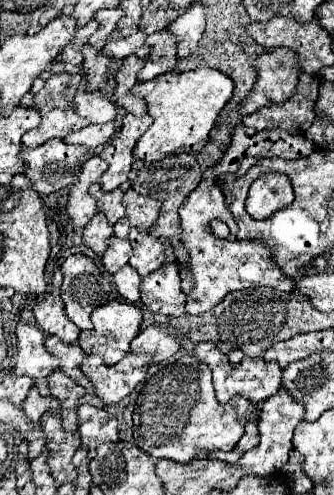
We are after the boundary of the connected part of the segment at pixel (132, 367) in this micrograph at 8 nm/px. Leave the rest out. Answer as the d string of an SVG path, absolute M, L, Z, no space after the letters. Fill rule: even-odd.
M127 353L117 365L105 365L99 355L89 355L81 369L93 381L95 393L107 403L115 405L127 397L139 381L145 379L155 353Z

